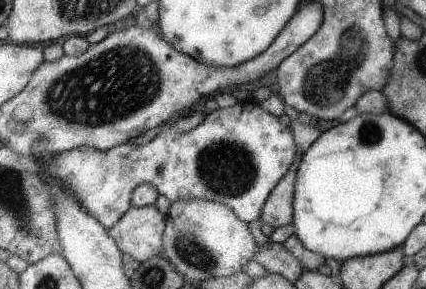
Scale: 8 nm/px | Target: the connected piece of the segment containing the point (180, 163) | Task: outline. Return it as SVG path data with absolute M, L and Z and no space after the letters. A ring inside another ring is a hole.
M248 99L243 101L242 103L237 102L233 107L226 107L225 109L220 108L217 111L213 111L208 113L202 123L197 125L195 129L190 131L179 131L177 127L175 127L174 122L166 122L165 125L162 125L161 131L151 139L151 141L147 141L147 143L143 143L143 145L139 145L137 142L125 142L121 145L116 145L115 148L111 148L108 150L100 150L97 148L79 148L73 149L71 151L59 154L50 154L47 159L51 161L51 165L47 165L47 169L51 171L53 167L55 167L55 171L57 173L61 173L61 177L63 177L63 183L65 183L65 187L89 209L89 213L92 213L101 221L101 225L105 226L105 229L111 229L113 225L117 223L125 215L125 212L131 207L131 193L135 191L140 184L144 184L145 182L149 182L153 187L156 187L159 190L161 195L165 195L167 199L172 202L176 201L189 201L189 199L203 199L205 201L213 201L217 203L222 203L236 212L237 217L241 219L241 221L246 224L250 224L251 221L258 221L259 217L261 217L262 207L264 206L265 201L269 197L271 190L283 177L285 177L285 173L291 169L291 163L295 161L296 152L296 138L295 134L292 132L291 126L285 126L278 117L275 115L271 115L269 111L265 111L263 107L261 107L260 102L254 101L253 99Z

